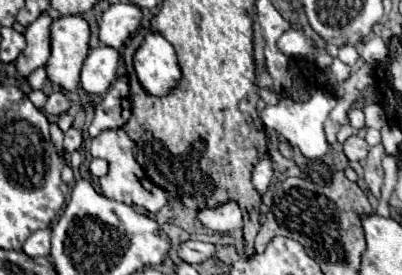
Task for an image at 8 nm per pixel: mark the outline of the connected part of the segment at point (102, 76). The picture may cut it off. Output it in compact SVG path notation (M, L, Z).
M98 46L92 48L82 66L80 84L88 94L104 94L112 80L116 78L116 68L120 64L120 54L116 48Z

